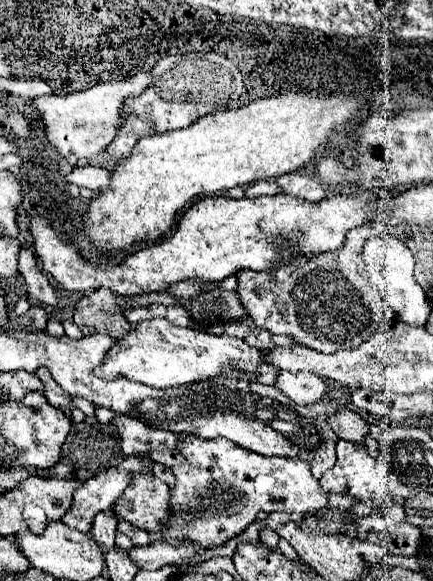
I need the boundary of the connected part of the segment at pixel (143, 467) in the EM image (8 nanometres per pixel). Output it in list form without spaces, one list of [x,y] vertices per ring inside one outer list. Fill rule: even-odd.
[[[147,454],[141,458],[141,456],[127,456],[121,464],[119,464],[119,470],[117,468],[109,468],[107,472],[101,472],[93,478],[89,478],[83,486],[79,486],[73,494],[73,506],[69,508],[69,512],[63,516],[61,522],[65,522],[65,526],[73,528],[73,530],[81,530],[81,532],[89,532],[91,530],[91,524],[93,524],[93,518],[99,510],[109,510],[117,498],[123,494],[123,490],[131,484],[133,476],[135,474],[151,474],[151,466],[155,464],[151,458],[149,462],[145,462],[145,458],[149,458]]]

